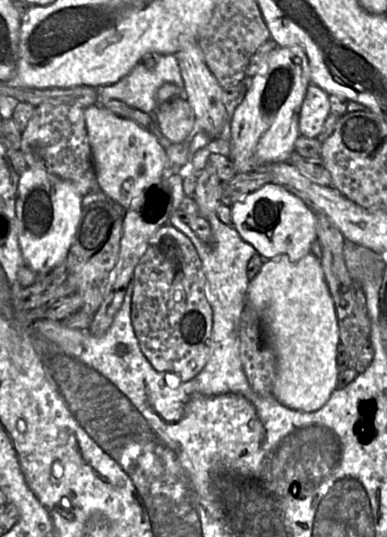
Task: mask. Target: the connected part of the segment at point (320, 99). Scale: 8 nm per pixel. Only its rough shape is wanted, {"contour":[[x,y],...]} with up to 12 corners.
{"contour":[[307,88],[300,135],[316,138],[330,114],[329,94]]}

